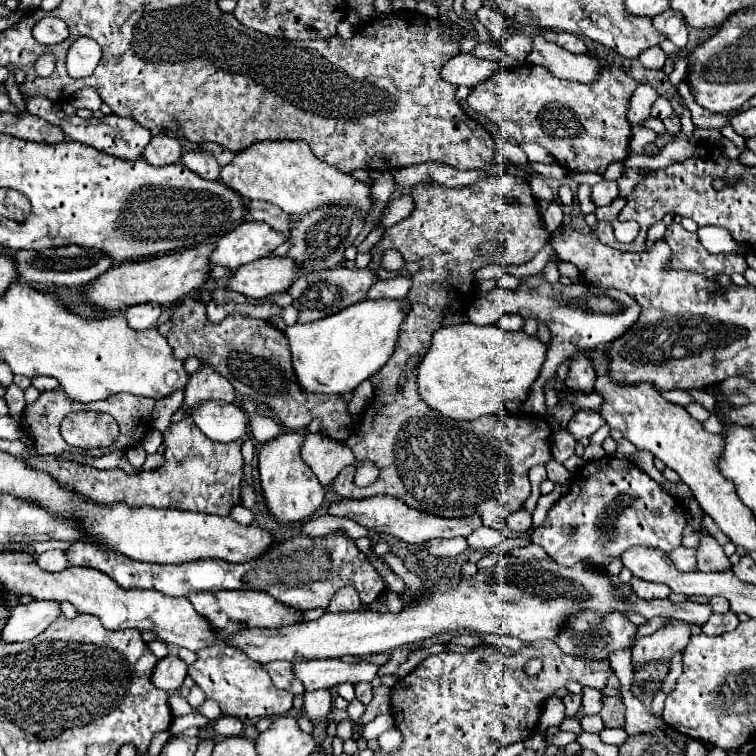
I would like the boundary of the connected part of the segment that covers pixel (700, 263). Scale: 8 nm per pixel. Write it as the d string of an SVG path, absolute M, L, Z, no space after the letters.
M671 224L663 238L671 248L667 270L691 270L715 282L719 274L727 274L727 276L731 276L733 272L745 274L745 270L749 268L743 254L707 252L699 242L697 234L687 232L681 224Z

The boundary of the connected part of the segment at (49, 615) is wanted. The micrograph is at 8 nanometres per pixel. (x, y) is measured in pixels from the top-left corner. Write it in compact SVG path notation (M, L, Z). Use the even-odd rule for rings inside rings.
M31 600L29 604L17 604L3 630L5 642L33 640L41 630L51 626L61 616L61 602L57 600Z

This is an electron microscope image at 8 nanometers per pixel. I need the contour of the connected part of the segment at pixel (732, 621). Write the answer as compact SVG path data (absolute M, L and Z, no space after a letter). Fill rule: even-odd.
M727 612L727 614L711 614L711 618L709 618L701 628L703 628L705 634L717 636L717 634L723 634L723 632L733 630L737 624L739 624L737 614Z

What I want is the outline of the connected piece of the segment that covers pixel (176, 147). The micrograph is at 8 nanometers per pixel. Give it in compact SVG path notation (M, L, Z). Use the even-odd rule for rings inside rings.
M167 134L153 136L143 152L143 158L153 166L175 164L181 160L181 144L177 138L167 136Z

